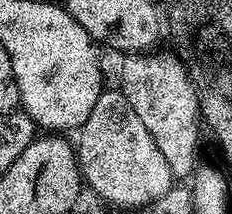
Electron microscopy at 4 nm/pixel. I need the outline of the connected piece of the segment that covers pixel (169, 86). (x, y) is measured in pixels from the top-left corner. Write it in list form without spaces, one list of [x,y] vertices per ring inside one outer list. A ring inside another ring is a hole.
[[[151,55],[124,56],[122,58],[123,66],[119,69],[120,83],[118,82],[118,84],[121,86],[121,91],[125,95],[129,107],[133,107],[133,111],[137,111],[137,119],[141,119],[141,123],[145,123],[145,131],[149,131],[149,135],[153,135],[153,143],[157,143],[157,151],[161,151],[165,163],[169,163],[172,178],[179,179],[179,177],[187,176],[190,178],[197,169],[195,160],[199,157],[198,135],[199,129],[201,130],[199,104],[195,89],[187,78],[187,68],[183,66],[183,62],[178,57],[174,55],[168,55],[168,57],[147,56]]]

